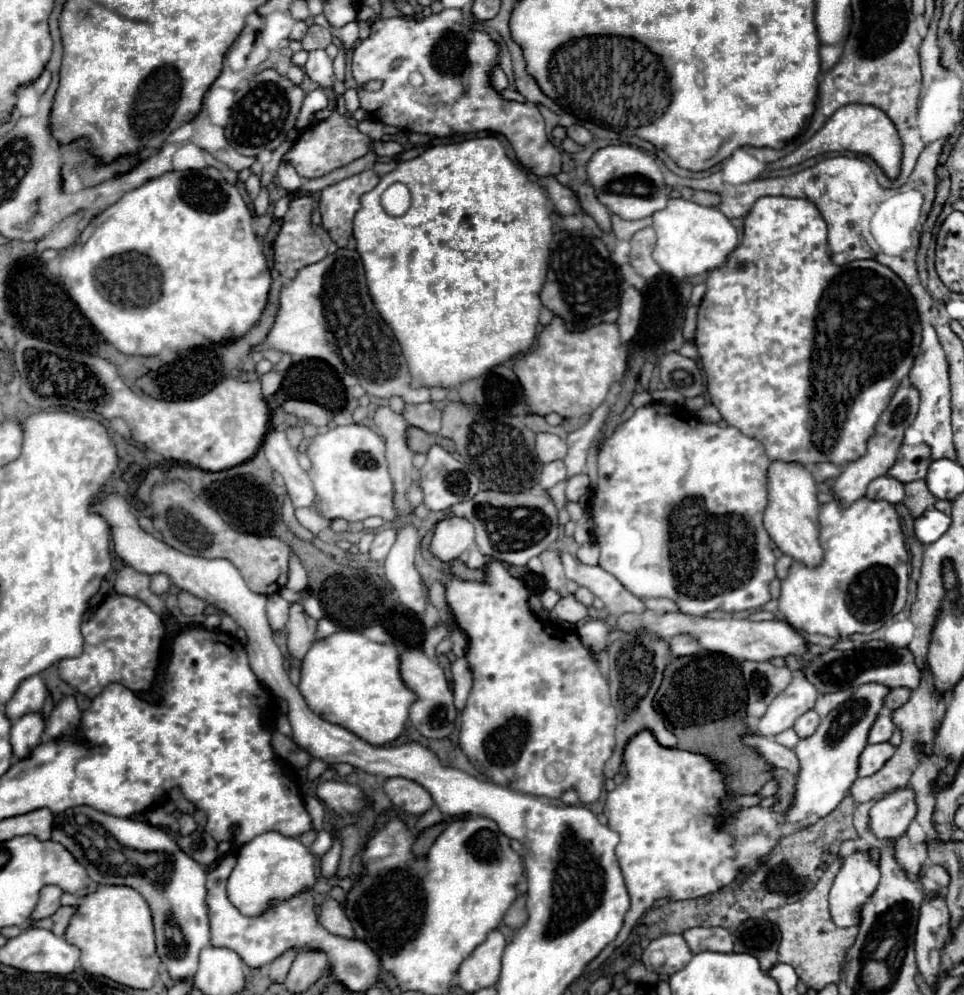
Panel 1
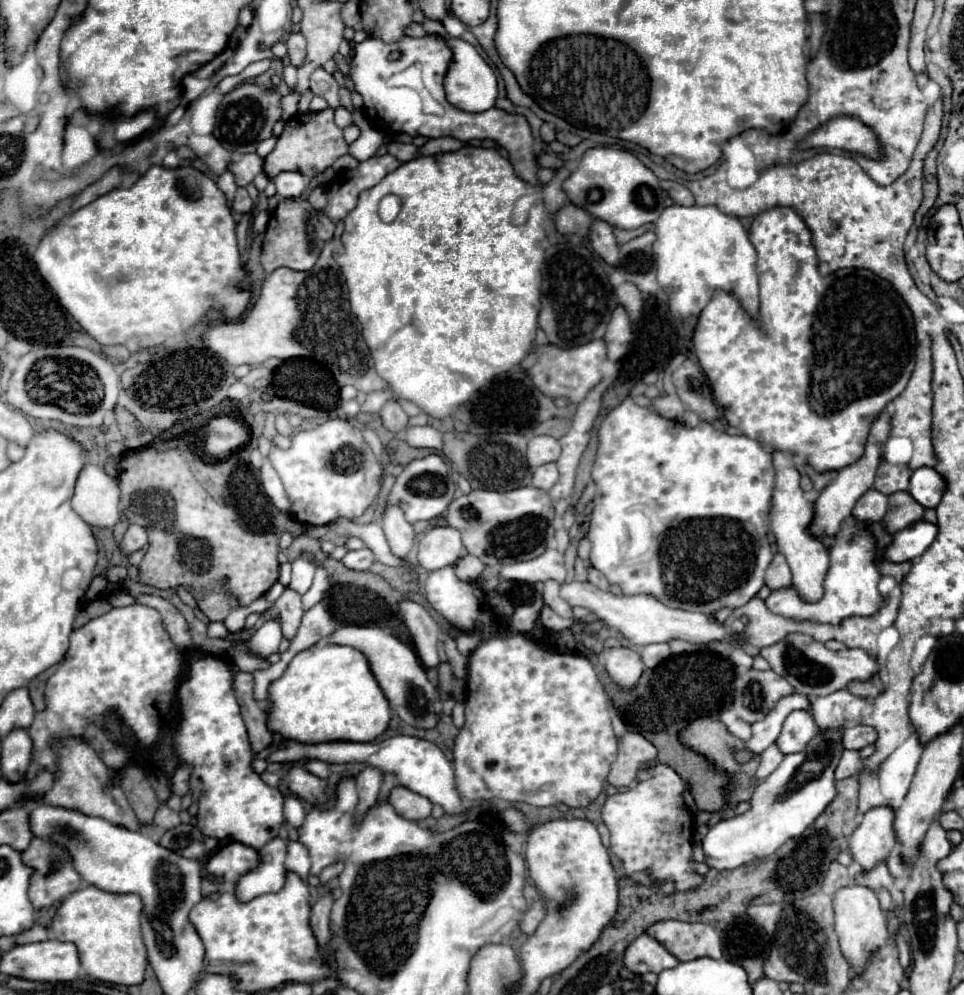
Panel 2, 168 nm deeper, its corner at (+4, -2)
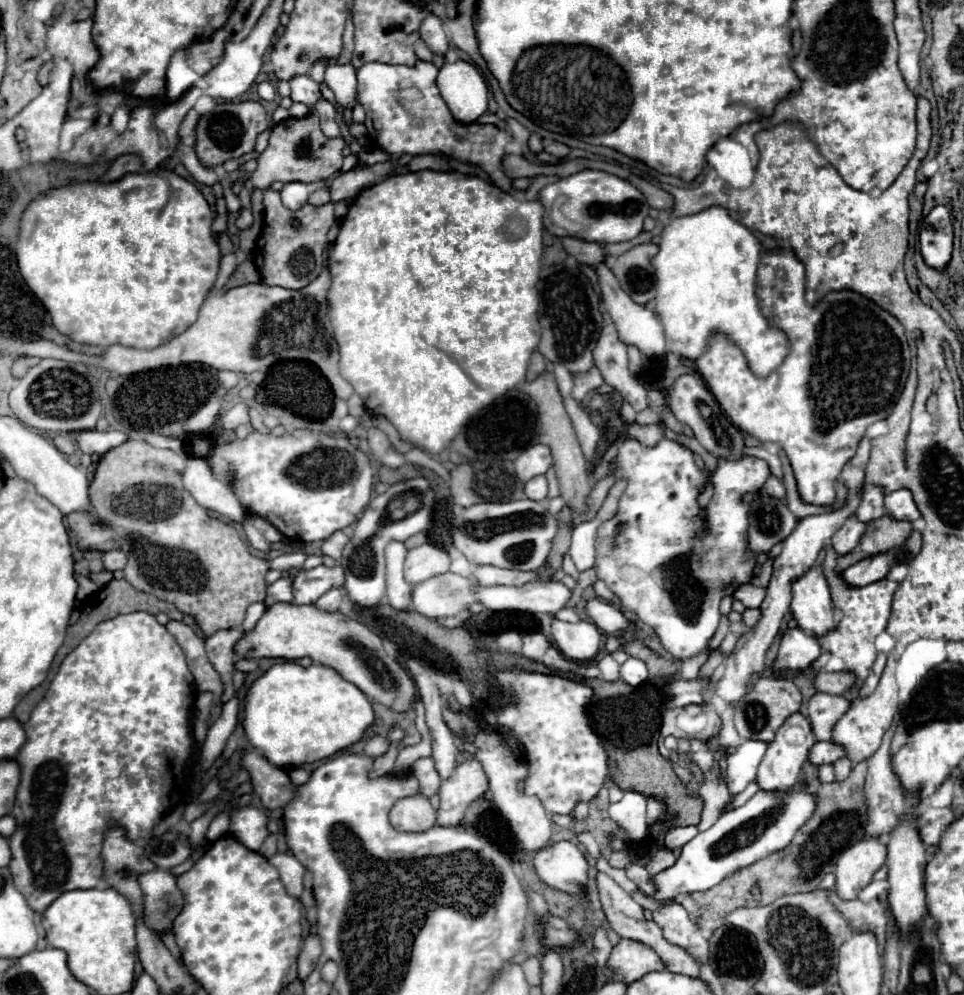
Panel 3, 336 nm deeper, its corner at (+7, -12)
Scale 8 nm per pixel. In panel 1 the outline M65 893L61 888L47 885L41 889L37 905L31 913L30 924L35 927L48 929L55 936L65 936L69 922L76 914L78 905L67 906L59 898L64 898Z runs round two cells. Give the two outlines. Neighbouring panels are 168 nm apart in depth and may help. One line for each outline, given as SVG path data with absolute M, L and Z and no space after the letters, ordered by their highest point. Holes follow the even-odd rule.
M47 885L41 889L37 905L31 913L30 924L38 923L40 920L49 919L49 916L53 916L63 904L59 898L64 898L64 896L65 893L58 886Z
M63 903L53 916L49 916L49 919L40 920L38 923L32 923L32 925L48 929L50 932L53 932L55 936L64 937L65 931L67 931L67 927L69 926L69 922L71 922L74 914L76 914L77 909L77 903L74 903L73 906L67 906L66 903Z

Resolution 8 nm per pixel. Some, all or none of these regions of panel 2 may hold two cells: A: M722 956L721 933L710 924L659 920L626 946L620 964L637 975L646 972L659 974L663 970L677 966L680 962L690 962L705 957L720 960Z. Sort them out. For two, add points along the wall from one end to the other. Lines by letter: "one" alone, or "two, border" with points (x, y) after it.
A: two, border (644, 933), (654, 937), (679, 962)

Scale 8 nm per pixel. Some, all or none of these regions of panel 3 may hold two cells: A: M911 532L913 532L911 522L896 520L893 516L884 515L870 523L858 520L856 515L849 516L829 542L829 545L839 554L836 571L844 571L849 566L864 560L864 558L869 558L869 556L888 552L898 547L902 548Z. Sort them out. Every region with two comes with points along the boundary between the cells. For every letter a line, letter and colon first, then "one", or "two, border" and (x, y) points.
A: two, border (868, 523), (867, 528), (855, 546), (849, 552), (839, 556)

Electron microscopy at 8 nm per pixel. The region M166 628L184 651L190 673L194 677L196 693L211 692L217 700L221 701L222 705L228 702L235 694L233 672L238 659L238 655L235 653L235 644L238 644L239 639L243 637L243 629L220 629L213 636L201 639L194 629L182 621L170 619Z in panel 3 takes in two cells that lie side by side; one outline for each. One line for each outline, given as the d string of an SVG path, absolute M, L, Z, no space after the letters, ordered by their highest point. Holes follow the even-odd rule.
M170 619L166 628L184 651L190 673L194 677L196 693L211 692L217 700L222 699L225 685L220 673L208 660L205 639L201 639L194 629L182 621Z
M229 628L220 629L213 636L204 638L208 660L214 665L216 671L220 673L225 685L222 699L220 699L222 705L228 702L235 694L233 672L238 659L238 655L235 653L235 644L238 644L243 635L243 629Z

